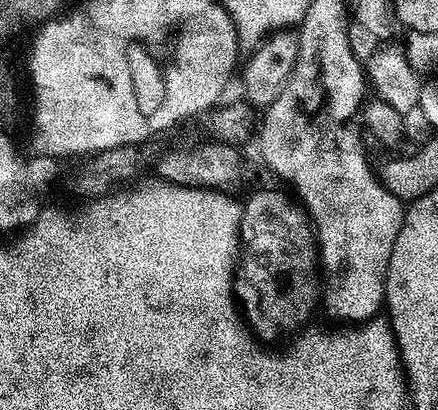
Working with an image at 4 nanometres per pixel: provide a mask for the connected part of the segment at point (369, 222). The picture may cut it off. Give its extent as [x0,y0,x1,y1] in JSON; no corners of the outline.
[258,28,405,324]

